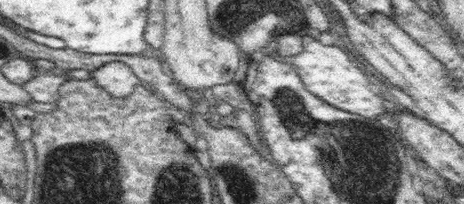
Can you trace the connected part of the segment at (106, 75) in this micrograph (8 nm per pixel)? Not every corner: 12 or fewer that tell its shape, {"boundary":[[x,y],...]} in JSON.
{"boundary":[[108,62],[91,73],[114,98],[126,98],[142,84],[123,62]]}

